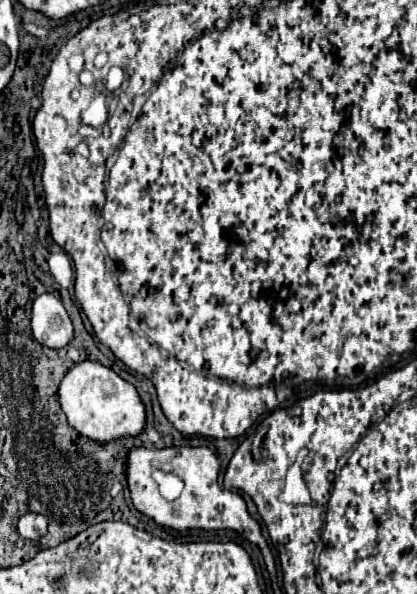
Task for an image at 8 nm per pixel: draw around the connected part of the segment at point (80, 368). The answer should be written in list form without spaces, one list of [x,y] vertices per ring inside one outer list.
[[[85,359],[75,363],[63,375],[57,395],[69,425],[97,443],[107,443],[123,435],[139,435],[145,429],[145,407],[137,395],[137,389],[97,361]]]

